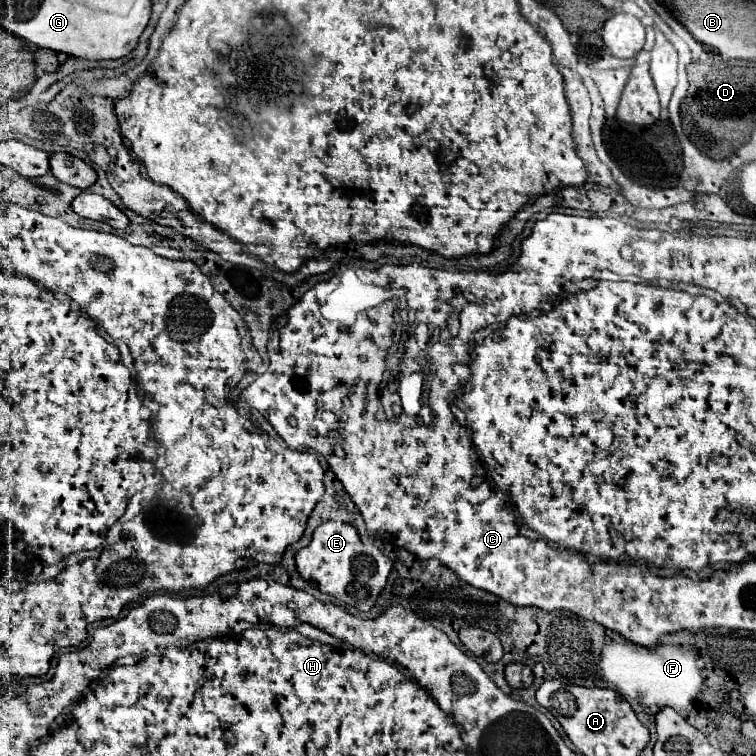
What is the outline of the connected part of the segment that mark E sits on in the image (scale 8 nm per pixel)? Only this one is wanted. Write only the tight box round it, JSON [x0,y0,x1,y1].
[296,521,392,611]

